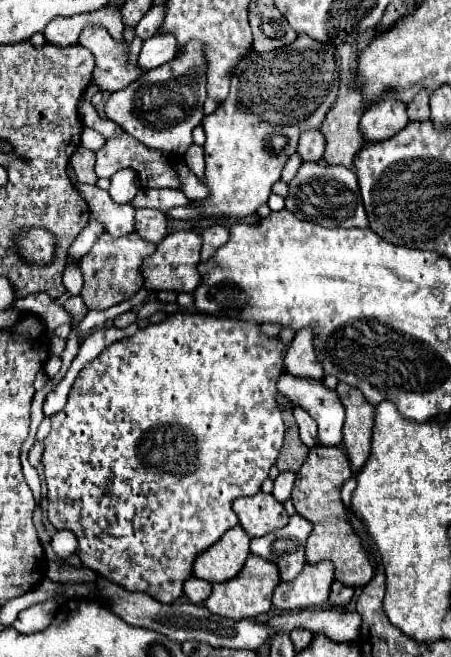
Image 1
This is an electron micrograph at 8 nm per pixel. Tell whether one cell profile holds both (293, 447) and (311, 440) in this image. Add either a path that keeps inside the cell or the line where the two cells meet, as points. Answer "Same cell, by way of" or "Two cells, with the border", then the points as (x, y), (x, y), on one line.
Two cells, with the border (294, 405), (292, 413), (295, 422), (297, 423), (301, 440), (303, 441), (303, 444), (306, 444), (310, 449)

